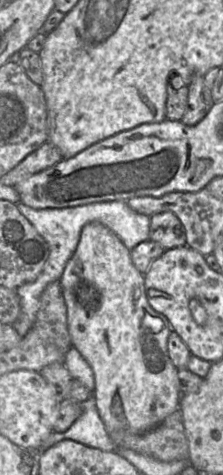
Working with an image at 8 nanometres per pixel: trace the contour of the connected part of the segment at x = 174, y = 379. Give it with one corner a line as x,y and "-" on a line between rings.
100,222
87,223
81,231
80,240
76,251
69,259
60,278
60,284
67,306
68,330
75,346
91,366
95,377
94,397
99,415
104,422
107,433
117,430
127,430
133,433
145,433
166,417
180,409
180,399
183,393
179,388
178,369
173,364
168,354
168,337
173,330
168,319
161,313
156,312
148,303
144,285
144,274
133,264
130,251
121,239
107,226

